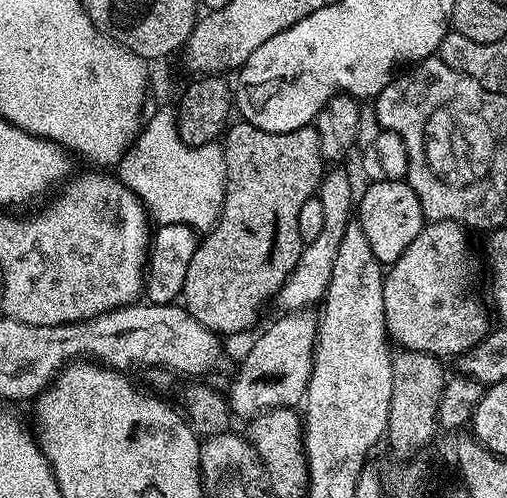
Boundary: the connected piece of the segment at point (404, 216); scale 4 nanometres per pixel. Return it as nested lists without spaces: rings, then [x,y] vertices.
[[[386,179],[380,183],[368,182],[366,186],[364,191],[362,188],[357,199],[357,221],[361,229],[365,229],[365,238],[373,249],[373,257],[377,257],[379,263],[390,265],[397,261],[397,257],[401,257],[401,253],[405,253],[405,249],[409,249],[409,245],[413,245],[413,237],[417,237],[417,233],[421,233],[425,225],[421,201],[417,201],[417,193],[413,193],[409,184],[401,179]]]

